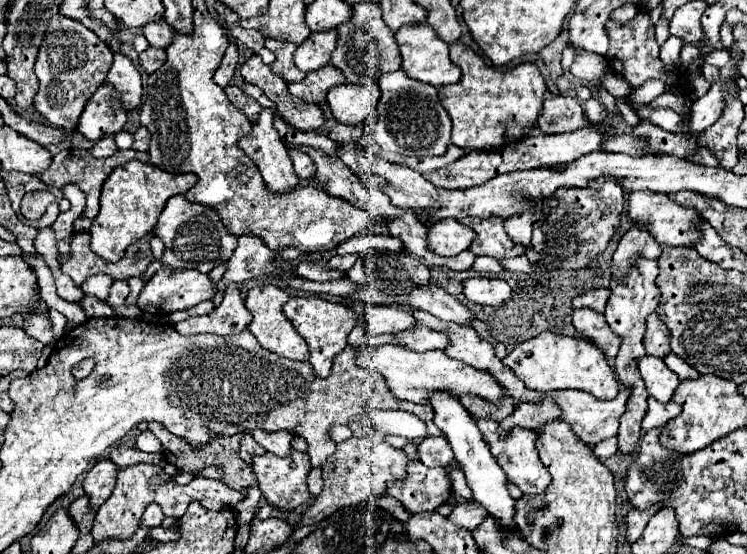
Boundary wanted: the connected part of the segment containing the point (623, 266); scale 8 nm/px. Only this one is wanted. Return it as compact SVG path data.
M631 227L621 237L619 247L617 247L615 255L613 255L613 261L611 261L613 277L615 279L623 279L639 257L659 259L661 257L661 249L659 249L659 243L645 229Z

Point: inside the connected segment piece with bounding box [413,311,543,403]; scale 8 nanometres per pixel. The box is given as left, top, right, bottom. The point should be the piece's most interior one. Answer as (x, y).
(465, 345)

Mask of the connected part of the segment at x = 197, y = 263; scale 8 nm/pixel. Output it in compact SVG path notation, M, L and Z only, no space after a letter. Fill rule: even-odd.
M175 195L167 201L155 225L155 235L161 237L167 247L161 261L173 269L197 269L201 273L209 273L217 263L227 261L237 247L237 237L227 233L227 227L215 209L191 203L185 199L185 195Z

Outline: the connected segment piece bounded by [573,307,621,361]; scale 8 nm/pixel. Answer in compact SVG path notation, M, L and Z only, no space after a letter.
M587 307L575 309L573 311L573 325L575 325L577 333L581 333L585 339L593 341L609 361L615 359L621 339L609 329L609 325L601 313L587 309Z

